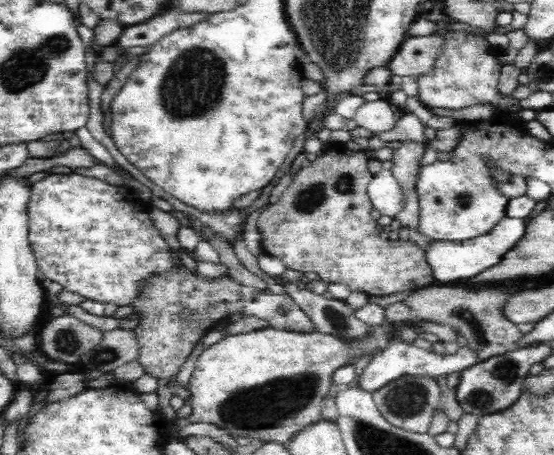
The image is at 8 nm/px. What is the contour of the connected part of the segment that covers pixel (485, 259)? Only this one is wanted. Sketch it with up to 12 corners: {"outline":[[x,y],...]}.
{"outline":[[527,217],[491,234],[435,242],[426,253],[436,283],[471,280],[498,266],[525,236]]}

